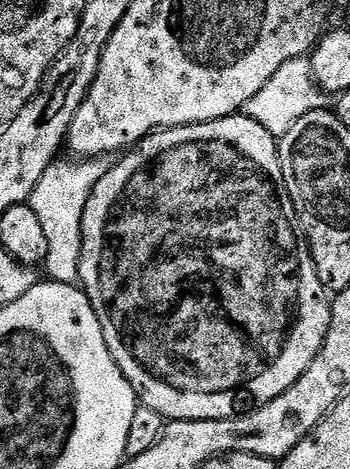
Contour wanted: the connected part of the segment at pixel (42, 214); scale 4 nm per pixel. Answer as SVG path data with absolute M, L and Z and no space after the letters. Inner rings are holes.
M84 159L76 163L80 165L68 165L65 169L50 167L34 187L30 204L34 215L38 215L38 223L42 223L42 232L48 244L48 255L42 265L43 268L48 268L47 276L51 280L70 285L77 280L75 277L81 276L80 216L84 213L92 188L106 172L104 163L100 159Z

